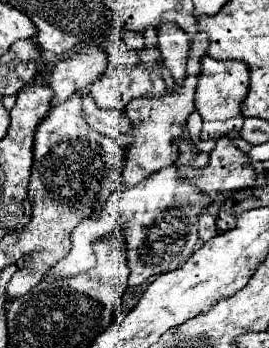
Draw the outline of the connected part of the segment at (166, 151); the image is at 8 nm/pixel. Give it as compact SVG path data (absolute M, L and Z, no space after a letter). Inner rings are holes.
M193 38L189 42L189 62L187 62L187 70L189 74L185 74L185 82L183 86L175 86L171 90L171 94L163 94L161 98L135 98L133 102L129 102L127 106L127 116L129 120L133 122L133 144L127 148L127 158L125 158L125 166L123 166L123 184L121 190L127 190L127 188L133 188L135 184L139 184L143 178L159 172L161 168L165 166L171 166L171 162L177 160L177 138L183 134L183 126L187 124L187 118L189 114L195 110L195 104L193 104L193 94L195 94L195 86L197 86L197 74L201 74L201 58L205 56L205 38Z

